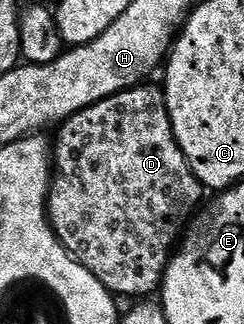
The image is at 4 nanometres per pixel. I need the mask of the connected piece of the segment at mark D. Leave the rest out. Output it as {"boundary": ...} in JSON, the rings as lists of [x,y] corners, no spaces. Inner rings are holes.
{"boundary":[[[149,85],[113,94],[72,114],[60,123],[57,143],[54,141],[51,146],[47,217],[53,235],[76,262],[83,264],[95,280],[107,287],[110,294],[137,298],[133,300],[144,299],[141,298],[144,294],[158,293],[170,257],[187,223],[202,205],[203,193],[201,181],[194,176],[173,135],[165,91]]]}

